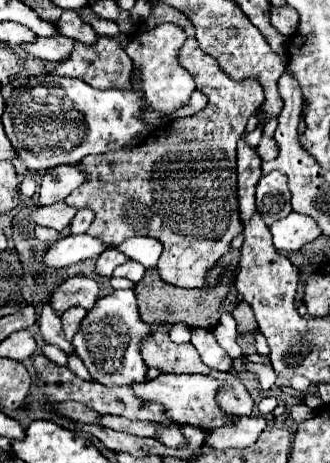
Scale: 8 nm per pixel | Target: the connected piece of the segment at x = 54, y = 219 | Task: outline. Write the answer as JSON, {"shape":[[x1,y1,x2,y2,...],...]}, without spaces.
{"shape":[[65,201,47,205,47,207,37,207,29,213,31,223,35,225,43,225,43,227,53,227,57,231,63,231,65,227,69,227,71,219,75,215,75,209,69,207]]}

